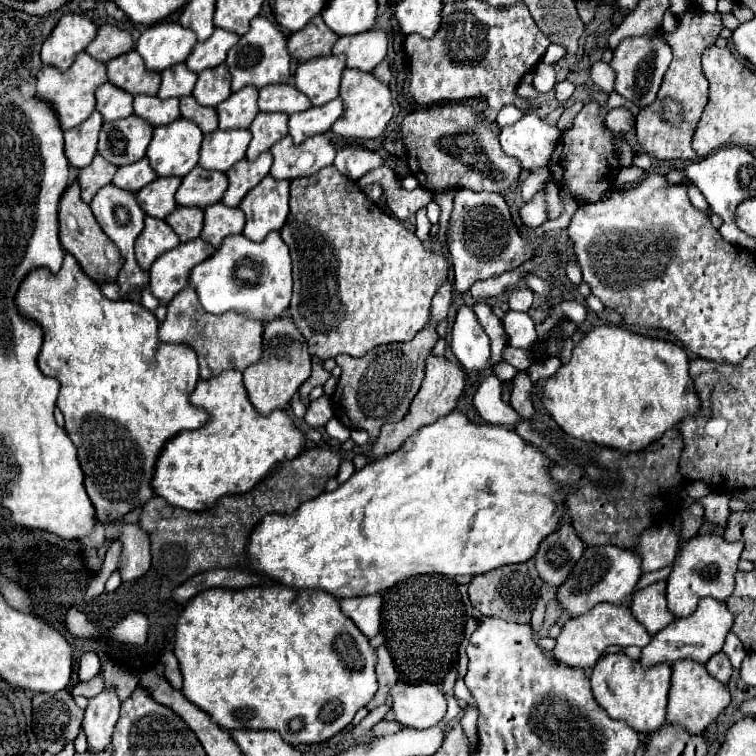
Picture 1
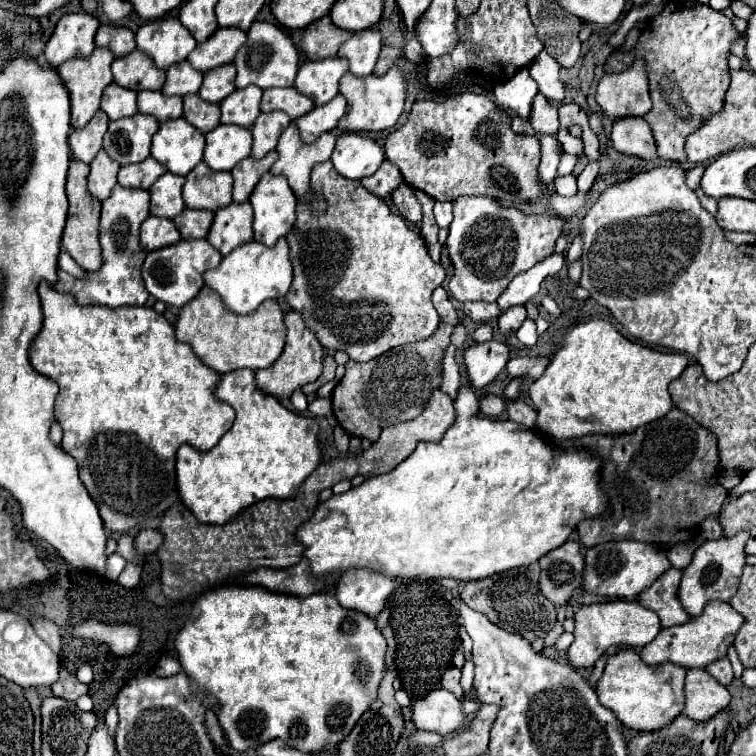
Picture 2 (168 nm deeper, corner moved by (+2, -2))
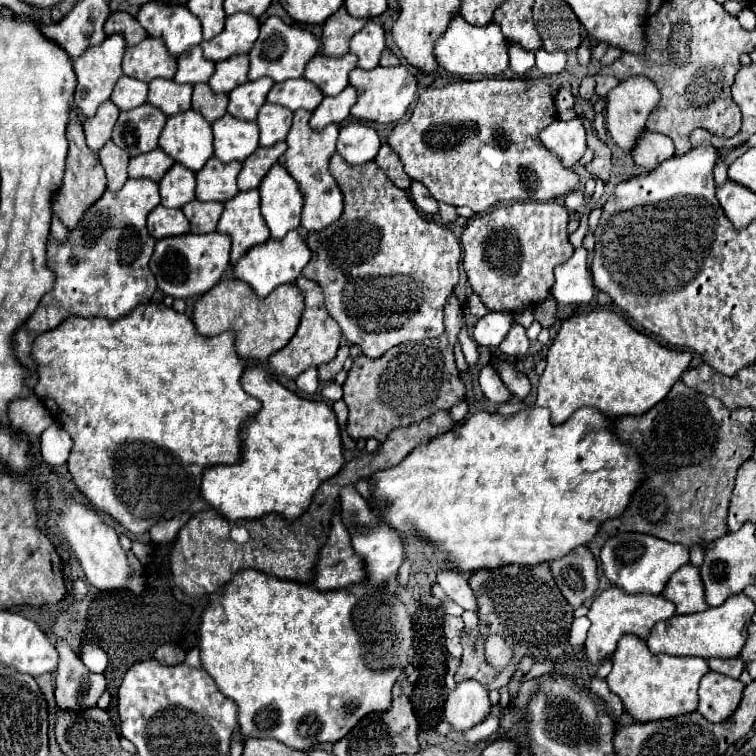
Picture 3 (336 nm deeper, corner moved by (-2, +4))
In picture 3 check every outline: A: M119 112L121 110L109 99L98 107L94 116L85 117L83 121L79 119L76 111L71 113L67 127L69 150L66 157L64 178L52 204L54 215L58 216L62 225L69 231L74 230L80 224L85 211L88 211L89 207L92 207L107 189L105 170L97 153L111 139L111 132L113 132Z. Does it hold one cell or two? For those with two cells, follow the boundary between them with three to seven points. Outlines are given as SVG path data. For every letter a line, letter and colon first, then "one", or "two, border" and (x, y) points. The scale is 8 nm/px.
A: two, border (82, 121), (81, 125), (86, 144), (93, 151), (97, 152)

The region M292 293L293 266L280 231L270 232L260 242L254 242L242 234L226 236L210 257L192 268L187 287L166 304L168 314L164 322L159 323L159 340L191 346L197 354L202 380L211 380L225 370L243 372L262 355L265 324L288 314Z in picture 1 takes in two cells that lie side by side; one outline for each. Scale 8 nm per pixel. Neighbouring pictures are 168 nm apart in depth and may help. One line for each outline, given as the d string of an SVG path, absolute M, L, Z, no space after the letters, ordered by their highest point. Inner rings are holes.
M280 231L254 242L242 234L224 238L215 251L192 268L188 284L194 288L205 312L220 315L229 311L250 321L268 324L286 316L293 293L293 266L288 246Z
M191 286L185 287L167 303L166 319L159 323L159 340L164 343L191 346L197 354L199 375L202 380L211 380L225 370L243 372L260 359L263 349L263 329L265 324L250 321L240 314L229 311L220 315L205 312L198 301L198 295Z

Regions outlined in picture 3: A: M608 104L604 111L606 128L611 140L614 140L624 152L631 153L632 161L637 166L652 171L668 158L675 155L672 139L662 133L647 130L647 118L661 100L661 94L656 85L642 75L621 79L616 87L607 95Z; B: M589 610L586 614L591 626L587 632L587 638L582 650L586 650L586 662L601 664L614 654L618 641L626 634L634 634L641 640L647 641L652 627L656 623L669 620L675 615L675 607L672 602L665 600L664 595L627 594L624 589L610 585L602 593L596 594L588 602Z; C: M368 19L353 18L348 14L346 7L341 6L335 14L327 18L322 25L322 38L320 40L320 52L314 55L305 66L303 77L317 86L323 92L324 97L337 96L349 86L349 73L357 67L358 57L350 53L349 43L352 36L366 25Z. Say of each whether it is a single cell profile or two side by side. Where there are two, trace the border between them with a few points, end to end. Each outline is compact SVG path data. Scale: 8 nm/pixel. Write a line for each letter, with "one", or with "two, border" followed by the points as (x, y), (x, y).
A: two, border (646, 129), (636, 138), (630, 148), (631, 152)
B: one
C: two, border (348, 51), (338, 56), (324, 55), (319, 52)

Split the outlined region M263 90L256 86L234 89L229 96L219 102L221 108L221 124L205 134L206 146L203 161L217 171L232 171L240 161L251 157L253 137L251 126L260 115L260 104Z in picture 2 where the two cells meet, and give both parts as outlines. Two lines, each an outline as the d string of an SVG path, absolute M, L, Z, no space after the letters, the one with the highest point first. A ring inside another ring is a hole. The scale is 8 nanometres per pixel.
M253 85L243 89L234 89L229 96L219 102L221 123L251 129L261 113L262 96L263 90Z
M221 123L205 134L203 161L217 171L232 171L240 161L251 157L251 129Z

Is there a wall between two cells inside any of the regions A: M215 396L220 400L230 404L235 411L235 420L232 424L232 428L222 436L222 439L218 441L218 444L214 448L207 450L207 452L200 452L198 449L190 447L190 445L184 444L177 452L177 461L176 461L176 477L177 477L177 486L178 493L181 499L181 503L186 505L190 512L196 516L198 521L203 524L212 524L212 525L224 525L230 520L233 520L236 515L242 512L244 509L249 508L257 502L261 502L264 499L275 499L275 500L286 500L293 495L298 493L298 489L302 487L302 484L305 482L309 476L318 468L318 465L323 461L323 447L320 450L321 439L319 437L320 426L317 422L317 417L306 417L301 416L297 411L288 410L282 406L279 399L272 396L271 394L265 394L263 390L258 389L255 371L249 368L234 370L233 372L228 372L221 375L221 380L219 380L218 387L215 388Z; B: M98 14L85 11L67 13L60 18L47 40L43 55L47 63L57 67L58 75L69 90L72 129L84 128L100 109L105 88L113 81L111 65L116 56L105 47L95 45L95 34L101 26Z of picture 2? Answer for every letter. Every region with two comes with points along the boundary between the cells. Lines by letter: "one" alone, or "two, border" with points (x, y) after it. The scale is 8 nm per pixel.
A: one
B: two, border (97, 47), (89, 55), (72, 57), (57, 67)

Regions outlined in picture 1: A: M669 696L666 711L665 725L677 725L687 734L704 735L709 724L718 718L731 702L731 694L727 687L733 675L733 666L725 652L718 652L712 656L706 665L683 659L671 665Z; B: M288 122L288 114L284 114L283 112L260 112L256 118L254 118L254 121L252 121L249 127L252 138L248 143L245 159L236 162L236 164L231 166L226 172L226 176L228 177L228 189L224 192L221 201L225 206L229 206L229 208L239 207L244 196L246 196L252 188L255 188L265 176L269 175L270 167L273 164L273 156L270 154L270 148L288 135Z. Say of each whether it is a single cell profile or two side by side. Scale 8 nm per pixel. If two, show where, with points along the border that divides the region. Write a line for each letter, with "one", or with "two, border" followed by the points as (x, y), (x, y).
A: two, border (705, 665), (707, 671), (716, 679), (726, 684)
B: two, border (269, 151), (263, 151), (251, 161), (245, 159)

